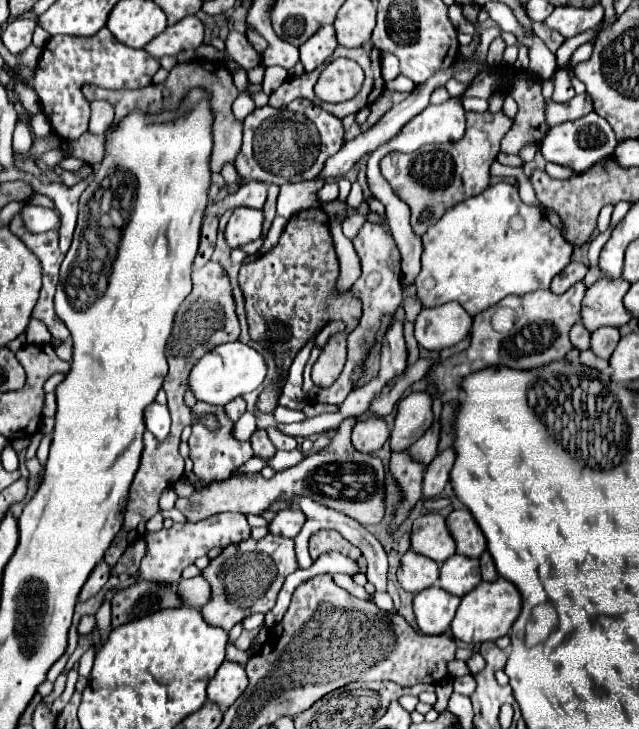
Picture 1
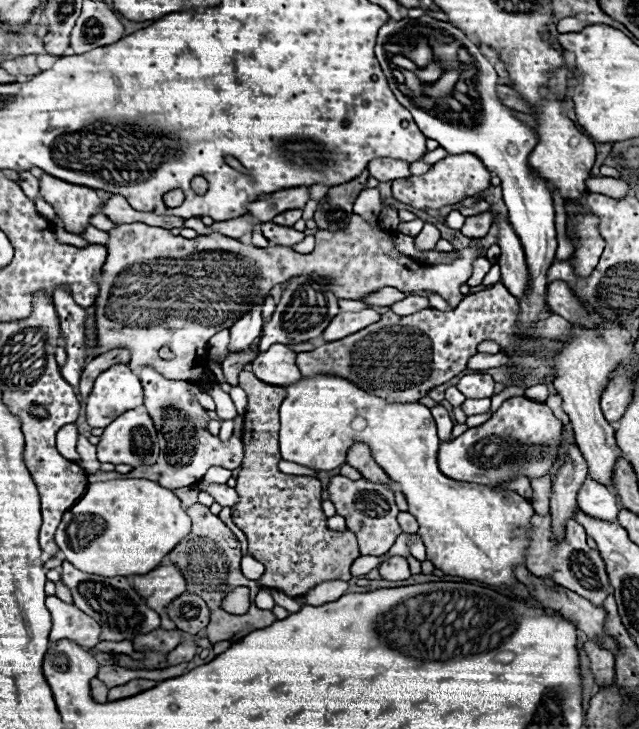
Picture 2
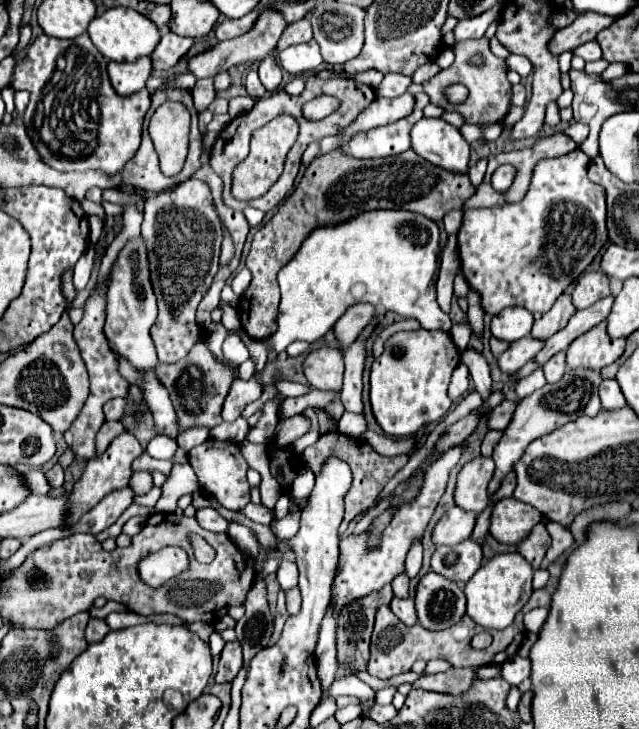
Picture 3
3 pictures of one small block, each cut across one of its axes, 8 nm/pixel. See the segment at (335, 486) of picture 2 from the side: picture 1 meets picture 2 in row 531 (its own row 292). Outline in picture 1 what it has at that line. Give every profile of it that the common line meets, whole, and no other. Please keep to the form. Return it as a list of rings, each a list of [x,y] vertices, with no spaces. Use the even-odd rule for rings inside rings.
[[[366,222],[358,236],[352,240],[354,248],[356,248],[356,254],[360,258],[360,264],[362,264],[362,274],[360,278],[352,284],[350,292],[354,296],[360,296],[362,300],[362,316],[360,316],[360,324],[354,328],[354,330],[348,330],[346,324],[342,320],[336,320],[336,322],[328,322],[320,334],[316,336],[316,344],[312,348],[312,354],[310,354],[310,360],[306,362],[304,366],[304,392],[306,396],[310,398],[310,402],[326,402],[326,404],[342,404],[342,400],[350,394],[350,390],[354,388],[354,382],[352,382],[352,372],[364,364],[364,360],[368,358],[374,342],[376,342],[376,334],[380,330],[380,324],[382,324],[382,318],[384,316],[394,316],[396,310],[400,308],[402,304],[402,288],[400,288],[400,252],[396,248],[396,242],[392,238],[390,232],[386,232],[382,228],[382,224],[372,224],[372,222]],[[338,332],[346,332],[348,334],[348,358],[346,358],[346,366],[342,370],[342,374],[338,376],[338,380],[332,384],[332,392],[326,392],[322,388],[318,388],[312,380],[310,380],[310,368],[312,364],[316,362],[316,358],[320,356],[322,348],[326,346],[326,342],[338,334]]]

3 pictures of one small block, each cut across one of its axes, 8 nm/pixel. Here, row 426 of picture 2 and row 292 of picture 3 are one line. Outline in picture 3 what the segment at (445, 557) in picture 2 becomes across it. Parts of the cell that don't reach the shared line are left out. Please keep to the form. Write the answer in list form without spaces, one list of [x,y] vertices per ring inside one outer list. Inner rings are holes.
[[[376,210],[364,212],[350,224],[318,228],[300,246],[296,256],[278,272],[282,292],[279,304],[278,330],[266,342],[253,340],[247,347],[255,362],[255,375],[261,373],[271,350],[282,352],[296,340],[316,342],[336,320],[358,302],[374,304],[380,312],[396,312],[402,318],[416,318],[426,330],[450,332],[452,322],[436,302],[436,274],[440,254],[438,226],[412,212]],[[412,226],[428,234],[426,244],[416,242],[402,230]]]

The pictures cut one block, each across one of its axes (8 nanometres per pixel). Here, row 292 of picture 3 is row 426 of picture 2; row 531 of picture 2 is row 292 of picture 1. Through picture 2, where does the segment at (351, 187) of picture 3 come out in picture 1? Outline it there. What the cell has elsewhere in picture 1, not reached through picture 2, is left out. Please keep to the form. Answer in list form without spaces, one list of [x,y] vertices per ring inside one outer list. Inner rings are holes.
[[[308,208],[308,210],[296,212],[286,224],[278,244],[270,252],[254,260],[252,264],[246,264],[240,268],[238,284],[246,300],[246,320],[248,320],[250,338],[274,352],[274,358],[280,364],[278,366],[280,374],[290,368],[290,362],[294,360],[296,352],[314,334],[314,330],[322,328],[326,322],[344,320],[350,330],[358,324],[362,304],[350,292],[336,294],[334,292],[336,278],[338,278],[338,256],[336,256],[332,234],[330,234],[330,218],[322,208]]]

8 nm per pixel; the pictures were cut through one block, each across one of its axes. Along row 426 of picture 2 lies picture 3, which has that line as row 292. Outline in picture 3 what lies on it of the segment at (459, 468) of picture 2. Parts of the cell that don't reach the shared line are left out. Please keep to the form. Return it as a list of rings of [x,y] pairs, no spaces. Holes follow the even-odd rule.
[[[570,152],[560,158],[540,160],[532,170],[532,182],[526,196],[516,204],[504,204],[494,208],[468,208],[464,210],[462,226],[458,230],[458,254],[462,262],[462,274],[466,284],[480,294],[482,310],[486,314],[498,314],[506,306],[524,306],[530,312],[548,312],[556,298],[580,276],[602,246],[608,240],[606,228],[606,196],[604,188],[592,184],[586,176],[590,158],[584,152]],[[548,240],[578,240],[578,264],[568,276],[552,276],[546,268],[544,244]]]

